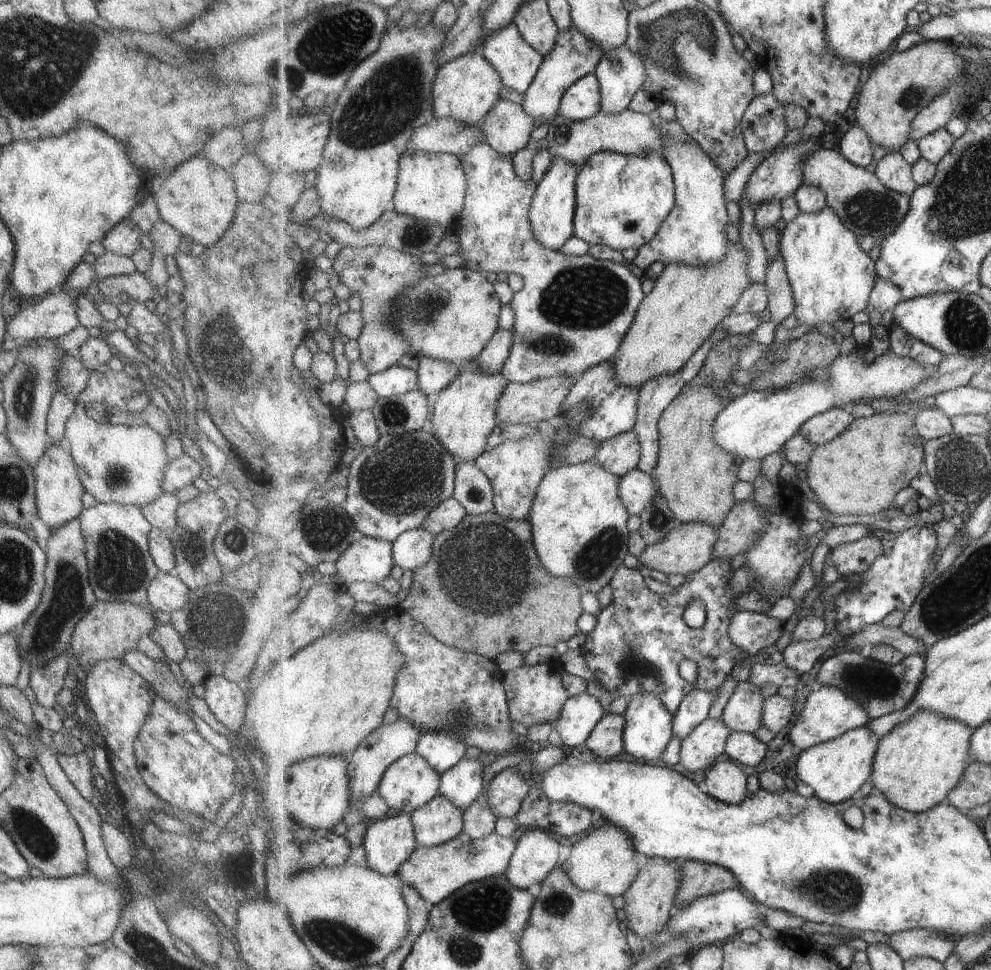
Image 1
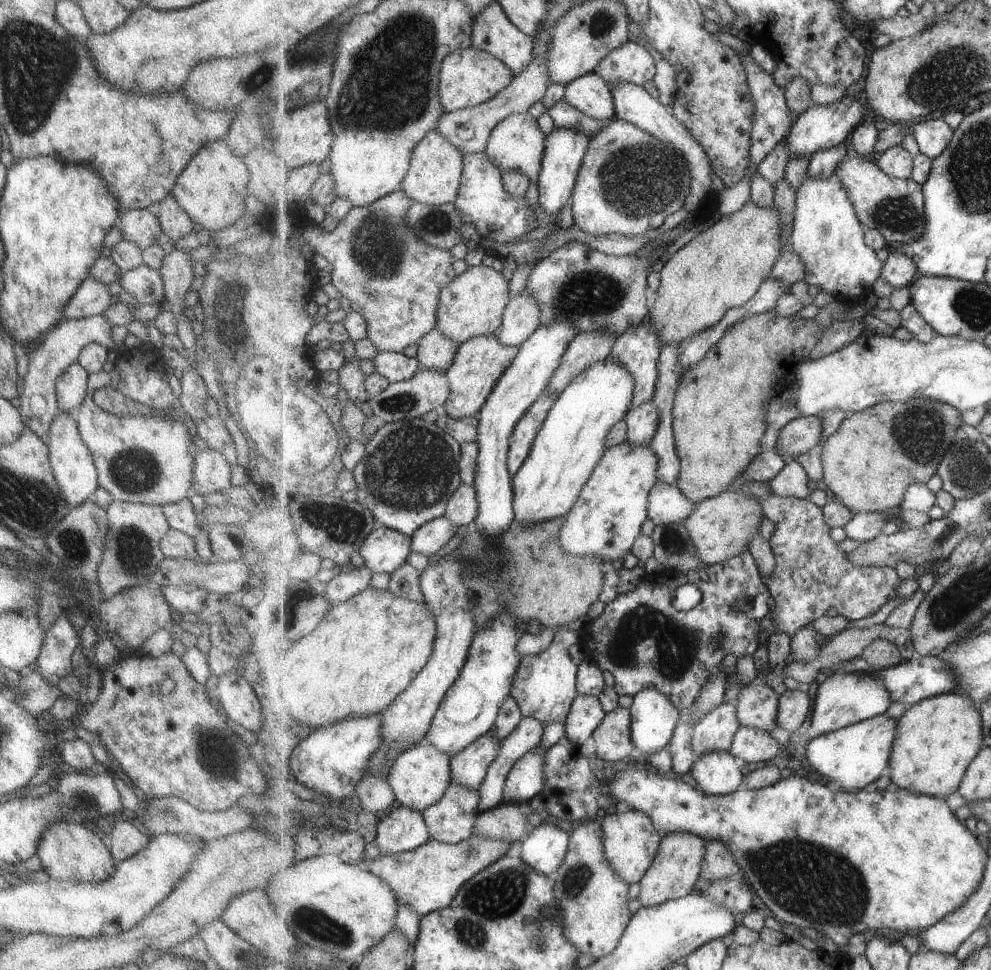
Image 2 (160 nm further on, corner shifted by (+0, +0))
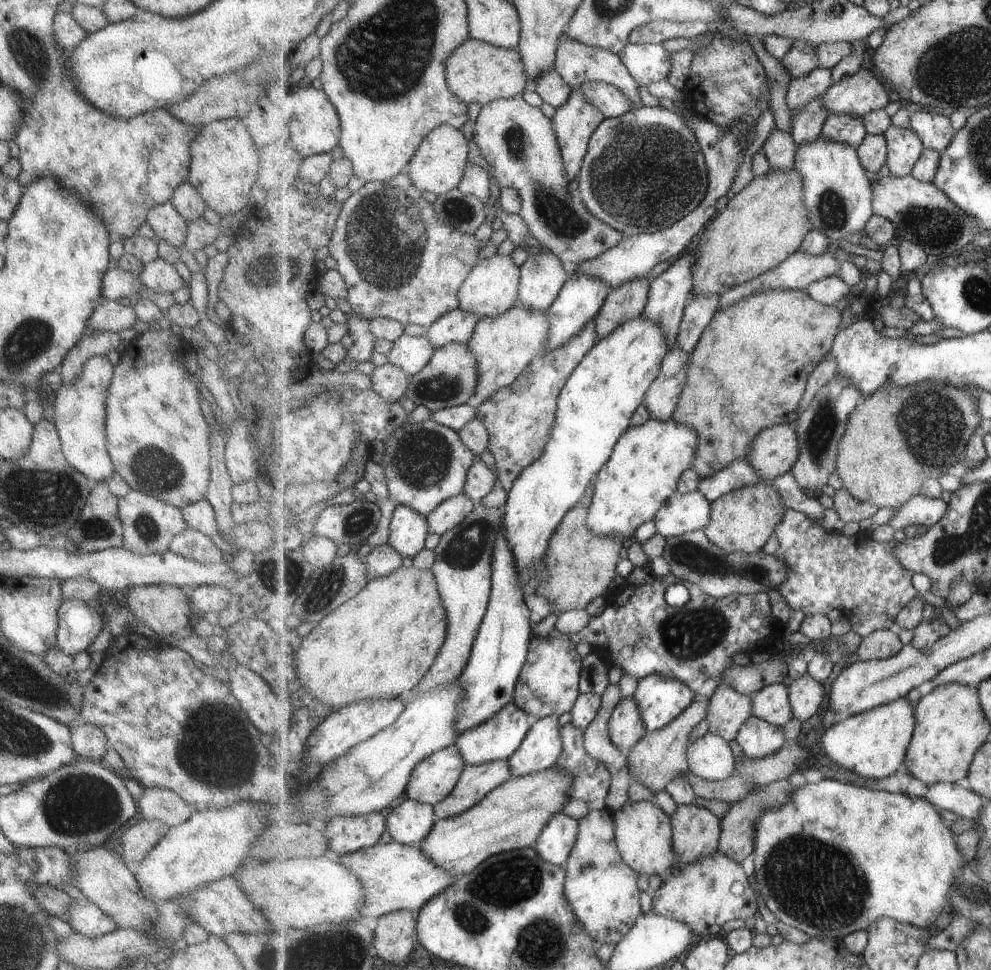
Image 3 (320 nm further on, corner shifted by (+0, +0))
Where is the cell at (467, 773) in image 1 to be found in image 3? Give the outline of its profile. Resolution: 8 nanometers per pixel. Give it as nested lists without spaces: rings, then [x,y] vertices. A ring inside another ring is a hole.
[[[513,700],[511,703],[506,704],[499,712],[496,712],[494,717],[459,735],[456,745],[459,747],[463,758],[466,758],[468,765],[510,759],[517,752],[521,744],[523,744],[527,733],[536,719]]]

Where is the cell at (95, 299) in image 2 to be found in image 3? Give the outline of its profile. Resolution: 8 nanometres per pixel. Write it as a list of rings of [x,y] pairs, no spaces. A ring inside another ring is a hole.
[[[115,265],[107,267],[101,277],[101,284],[100,303],[104,300],[117,301],[121,297],[138,297],[138,292],[142,288],[137,273],[125,272]]]

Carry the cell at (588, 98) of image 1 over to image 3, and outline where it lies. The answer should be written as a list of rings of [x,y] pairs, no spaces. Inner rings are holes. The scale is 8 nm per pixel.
[[[587,80],[579,88],[607,117],[618,117],[634,110],[632,98],[618,86],[605,81]]]

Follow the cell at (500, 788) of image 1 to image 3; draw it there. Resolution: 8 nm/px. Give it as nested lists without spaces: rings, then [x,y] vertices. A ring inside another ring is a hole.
[[[555,715],[533,722],[523,744],[510,758],[514,778],[556,766],[564,751],[561,727]]]

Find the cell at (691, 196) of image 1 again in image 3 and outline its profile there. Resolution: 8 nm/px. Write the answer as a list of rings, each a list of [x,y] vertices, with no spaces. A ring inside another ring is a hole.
[[[565,32],[561,35],[556,55],[556,69],[572,87],[583,85],[589,79],[605,81],[625,91],[634,102],[634,110],[643,106],[641,104],[641,96],[639,96],[637,80],[624,65],[623,59],[618,53],[572,39]]]

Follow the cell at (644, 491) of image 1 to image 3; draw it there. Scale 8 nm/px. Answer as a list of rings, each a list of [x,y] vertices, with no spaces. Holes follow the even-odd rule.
[[[676,492],[656,514],[654,522],[659,534],[678,537],[709,526],[712,504],[701,492]]]

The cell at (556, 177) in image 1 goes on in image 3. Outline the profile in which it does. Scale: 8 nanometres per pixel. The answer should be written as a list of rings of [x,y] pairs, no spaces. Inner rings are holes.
[[[579,86],[573,88],[569,100],[552,116],[570,181],[582,169],[590,138],[606,118],[601,109],[588,101]]]

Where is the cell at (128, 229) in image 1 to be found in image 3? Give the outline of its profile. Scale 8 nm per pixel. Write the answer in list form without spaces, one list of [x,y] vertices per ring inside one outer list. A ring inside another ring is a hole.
[[[169,201],[150,208],[144,222],[159,238],[157,242],[163,239],[171,246],[181,248],[187,234],[186,228],[188,224],[172,208],[172,204]]]

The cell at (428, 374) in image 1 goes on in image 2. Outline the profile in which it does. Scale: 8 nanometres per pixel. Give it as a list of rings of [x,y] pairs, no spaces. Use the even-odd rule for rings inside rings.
[[[433,329],[418,342],[417,357],[424,368],[447,371],[453,364],[459,346],[461,344],[445,336],[442,330]]]

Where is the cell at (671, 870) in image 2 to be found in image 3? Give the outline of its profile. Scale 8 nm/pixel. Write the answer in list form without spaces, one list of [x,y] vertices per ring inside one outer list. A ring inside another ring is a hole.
[[[678,805],[671,818],[678,862],[692,863],[719,850],[722,821],[717,814],[705,807]]]

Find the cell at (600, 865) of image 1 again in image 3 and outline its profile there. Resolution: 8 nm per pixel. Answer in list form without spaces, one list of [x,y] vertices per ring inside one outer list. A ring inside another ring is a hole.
[[[630,801],[613,815],[618,849],[625,862],[639,874],[656,874],[661,879],[660,887],[651,894],[654,914],[687,923],[698,939],[722,935],[721,928],[729,920],[751,923],[758,915],[757,896],[741,863],[719,850],[692,863],[678,862],[672,818],[652,801]]]

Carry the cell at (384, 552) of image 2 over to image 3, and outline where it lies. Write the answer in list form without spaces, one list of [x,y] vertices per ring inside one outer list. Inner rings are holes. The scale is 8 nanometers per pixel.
[[[396,504],[390,525],[390,544],[402,557],[414,558],[425,549],[430,533],[426,516],[420,515],[412,506]]]

